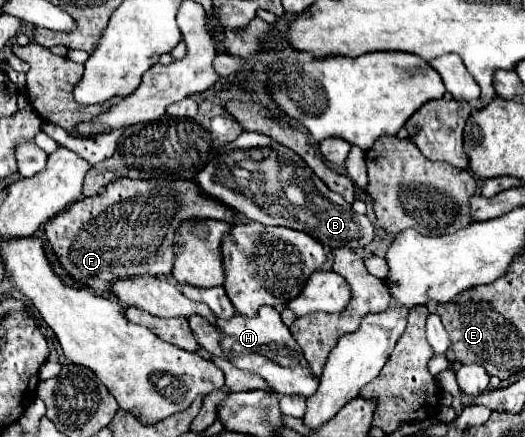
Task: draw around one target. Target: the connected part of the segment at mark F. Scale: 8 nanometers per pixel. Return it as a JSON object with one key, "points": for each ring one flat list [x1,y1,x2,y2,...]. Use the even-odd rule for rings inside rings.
{"points":[[117,179,103,187,97,197,85,197,75,201,67,211,55,215,51,221,45,223,45,237,51,243,53,251,57,253,65,271,89,285,99,293,109,293,109,283,127,275,169,275,173,269,175,247,173,237,179,225,187,219,219,219,225,223,239,223,243,221,241,213,235,213,225,203,211,199,197,187,193,181,185,179,147,179,147,181,133,181,133,179]]}

